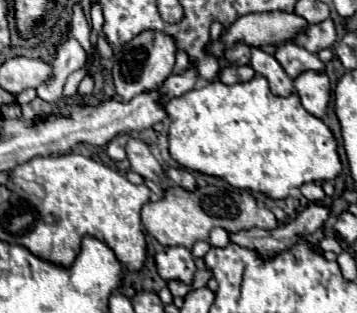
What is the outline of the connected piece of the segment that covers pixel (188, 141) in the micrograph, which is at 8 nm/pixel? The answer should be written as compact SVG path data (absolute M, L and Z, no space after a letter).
M253 76L249 82L237 82L227 86L219 80L209 82L203 88L193 88L187 94L173 98L167 104L171 118L169 126L169 152L187 170L219 176L231 186L241 190L259 190L271 198L287 198L293 186L307 182L333 180L341 172L341 160L337 154L337 140L331 128L317 116L309 114L293 92L287 98L275 96L263 76Z

